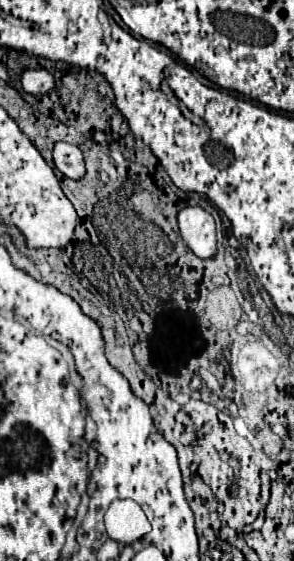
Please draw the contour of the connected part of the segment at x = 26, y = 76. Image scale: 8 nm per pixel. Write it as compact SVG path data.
M35 69L35 71L25 71L23 73L23 89L31 95L49 93L49 91L53 91L53 87L55 87L53 75L45 69Z

